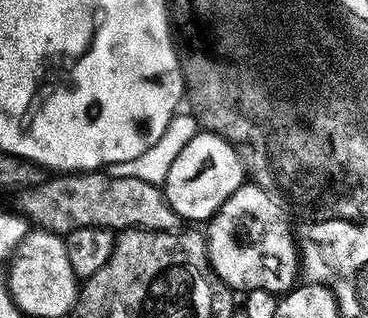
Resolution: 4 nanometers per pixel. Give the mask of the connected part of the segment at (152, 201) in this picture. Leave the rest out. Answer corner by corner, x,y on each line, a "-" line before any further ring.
103,170
60,173
45,178
43,183
25,190
23,195
23,210
37,228
45,231
67,233
79,227
107,227
119,233
140,227
143,231
175,233
182,227
180,215
166,201
163,190
157,184
138,181
138,177
114,177

